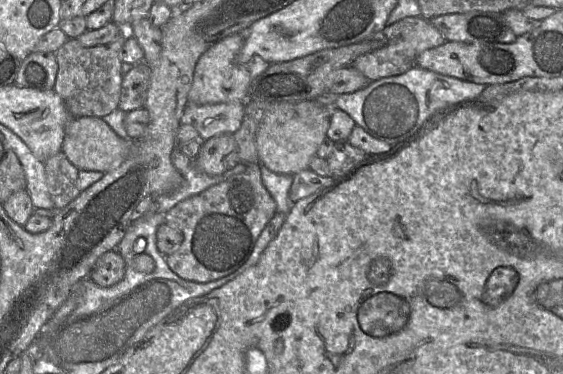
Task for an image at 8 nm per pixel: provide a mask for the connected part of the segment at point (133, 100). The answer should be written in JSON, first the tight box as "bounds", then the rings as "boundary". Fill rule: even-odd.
{"bounds":[118,62,151,112],"boundary":[[[143,62],[123,76],[118,109],[130,112],[144,108],[151,80],[151,67]]]}

